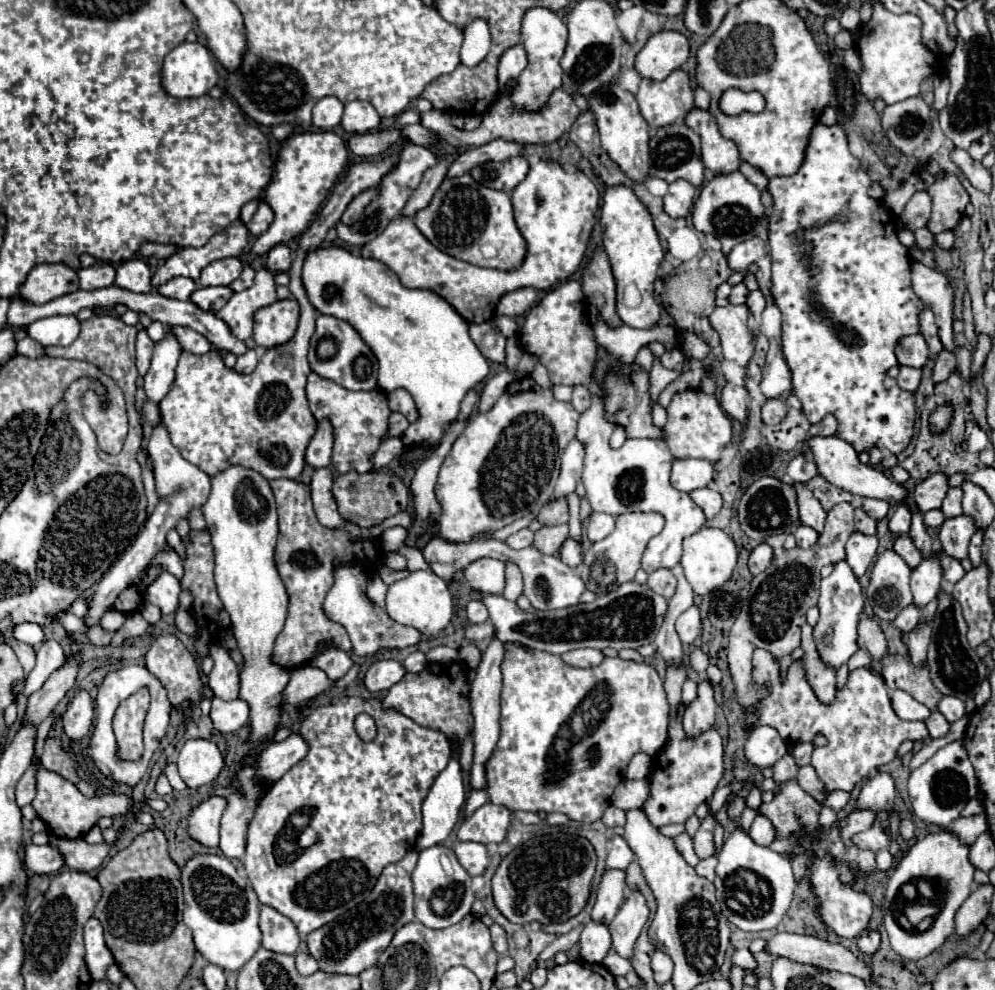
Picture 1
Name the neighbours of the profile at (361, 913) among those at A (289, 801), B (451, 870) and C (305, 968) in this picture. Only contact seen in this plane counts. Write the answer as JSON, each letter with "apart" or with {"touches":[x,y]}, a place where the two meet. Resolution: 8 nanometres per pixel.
{"A":{"touches":[364,898]},"B":{"touches":[413,887]},"C":{"touches":[314,959]}}

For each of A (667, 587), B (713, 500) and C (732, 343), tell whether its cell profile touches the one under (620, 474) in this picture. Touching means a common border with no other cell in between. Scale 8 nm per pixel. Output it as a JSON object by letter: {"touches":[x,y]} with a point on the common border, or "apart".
{"A":{"touches":[659,569]},"B":{"touches":[697,505]},"C":"apart"}

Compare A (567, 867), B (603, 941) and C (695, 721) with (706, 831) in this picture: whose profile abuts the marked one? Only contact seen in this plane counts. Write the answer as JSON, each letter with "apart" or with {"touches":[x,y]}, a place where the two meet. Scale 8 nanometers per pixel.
{"A":"apart","B":"apart","C":"apart"}

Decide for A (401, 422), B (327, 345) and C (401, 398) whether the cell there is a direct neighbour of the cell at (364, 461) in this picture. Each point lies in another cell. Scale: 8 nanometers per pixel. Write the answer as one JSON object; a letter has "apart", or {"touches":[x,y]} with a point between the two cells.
{"A":{"touches":[387,425]},"B":{"touches":[341,385]},"C":{"touches":[387,403]}}

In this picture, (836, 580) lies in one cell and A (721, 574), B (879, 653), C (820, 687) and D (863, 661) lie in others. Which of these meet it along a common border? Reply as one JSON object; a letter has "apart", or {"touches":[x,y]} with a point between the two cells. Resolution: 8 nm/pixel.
{"A":"apart","B":{"touches":[856,626]},"C":{"touches":[821,653]},"D":{"touches":[853,653]}}

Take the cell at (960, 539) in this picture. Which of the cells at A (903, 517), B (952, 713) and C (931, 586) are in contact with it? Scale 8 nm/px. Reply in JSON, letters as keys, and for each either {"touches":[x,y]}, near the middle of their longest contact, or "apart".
{"A":"apart","B":"apart","C":{"touches":[943,552]}}

